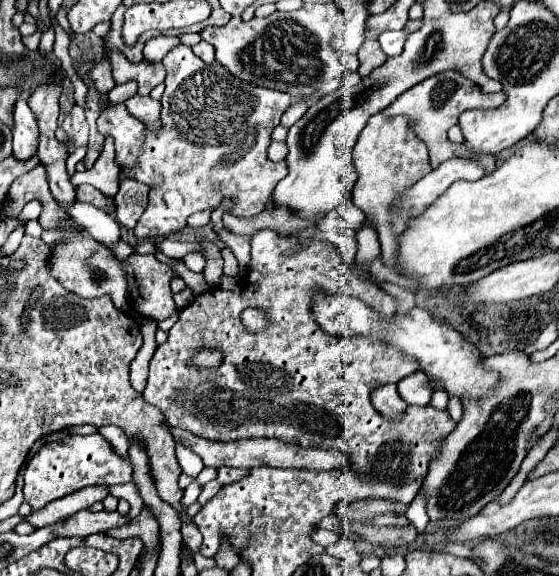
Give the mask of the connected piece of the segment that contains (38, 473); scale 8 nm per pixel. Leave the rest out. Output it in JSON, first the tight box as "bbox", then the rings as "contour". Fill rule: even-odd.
{"bbox":[25,435,133,511],"contour":[[[69,435],[63,441],[47,443],[39,449],[39,453],[27,463],[25,469],[25,501],[33,511],[39,511],[47,503],[71,495],[89,485],[121,485],[133,480],[133,470],[129,457],[121,457],[113,451],[105,439],[95,435]],[[109,447],[109,449],[107,449]]]}

